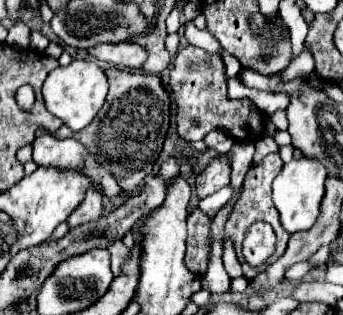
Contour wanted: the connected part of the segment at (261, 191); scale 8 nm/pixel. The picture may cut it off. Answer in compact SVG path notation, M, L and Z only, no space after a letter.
M275 151L275 153L269 153L261 163L257 163L255 167L249 169L249 173L245 175L245 189L243 189L243 193L241 193L241 199L237 201L237 205L235 205L235 209L233 209L233 213L231 213L231 217L229 217L229 221L227 221L227 225L225 225L225 237L229 235L229 237L233 239L235 249L237 249L237 257L239 257L239 261L241 261L241 265L243 265L243 271L245 271L245 277L247 277L247 279L253 279L253 277L261 271L261 265L259 265L259 267L247 265L247 261L243 259L243 253L241 253L241 243L243 243L245 233L247 233L247 227L249 227L251 223L255 223L255 221L267 221L267 223L271 223L271 227L273 227L273 231L275 231L275 235L277 235L275 259L279 259L279 255L283 255L285 249L287 249L289 233L283 231L283 227L281 227L281 223L279 223L279 213L277 213L277 209L275 209L275 205L273 205L273 201L271 201L271 183L273 183L273 179L277 177L277 173L281 171L281 167L283 167L283 161L281 161L279 153Z

